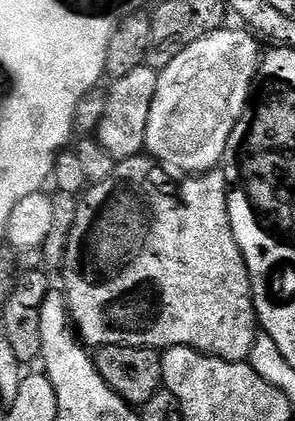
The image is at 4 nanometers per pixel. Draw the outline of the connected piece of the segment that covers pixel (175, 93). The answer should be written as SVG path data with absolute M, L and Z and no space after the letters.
M225 27L198 39L198 43L190 43L186 51L167 58L166 64L159 70L160 78L154 103L150 107L144 147L149 158L177 169L180 175L199 175L217 168L225 160L234 127L245 120L258 81L262 48L261 42L247 28L239 28Z

